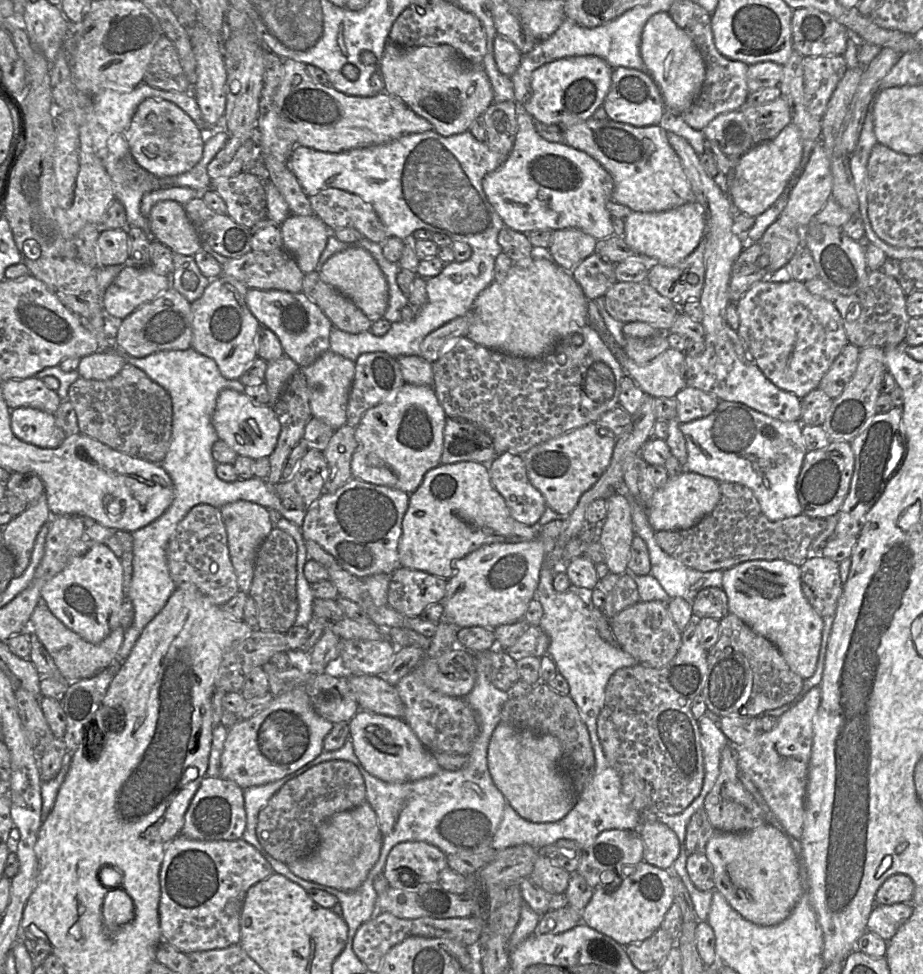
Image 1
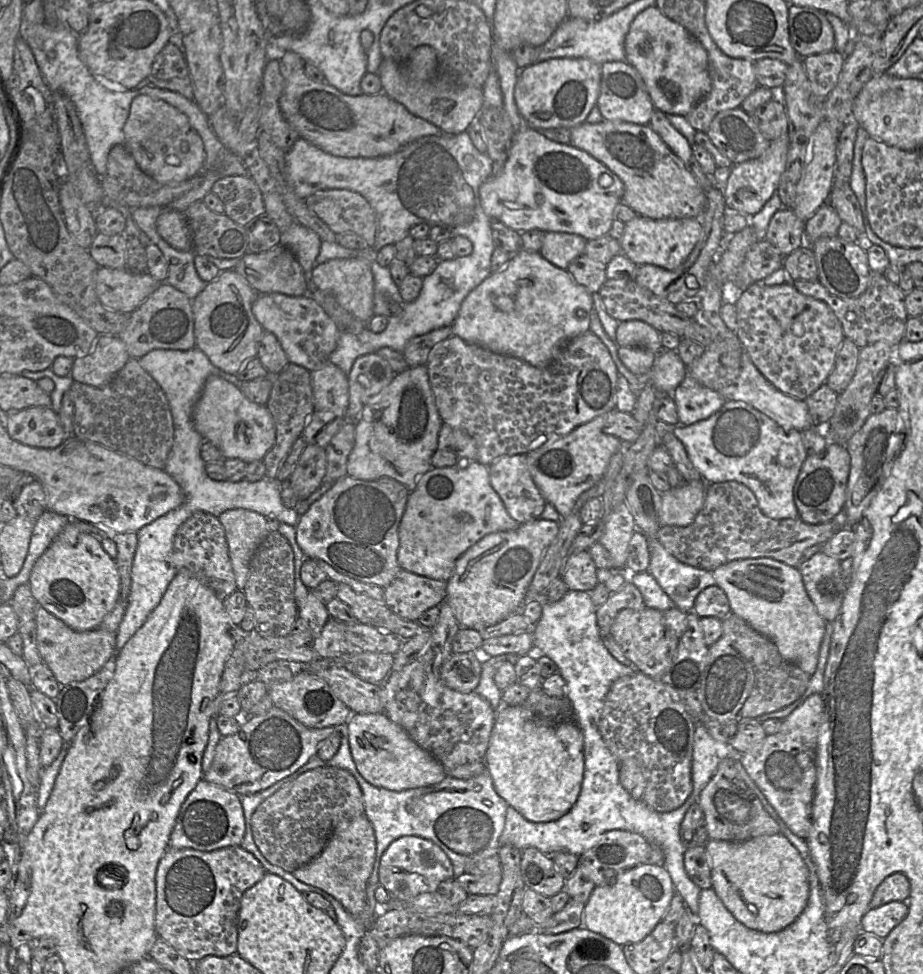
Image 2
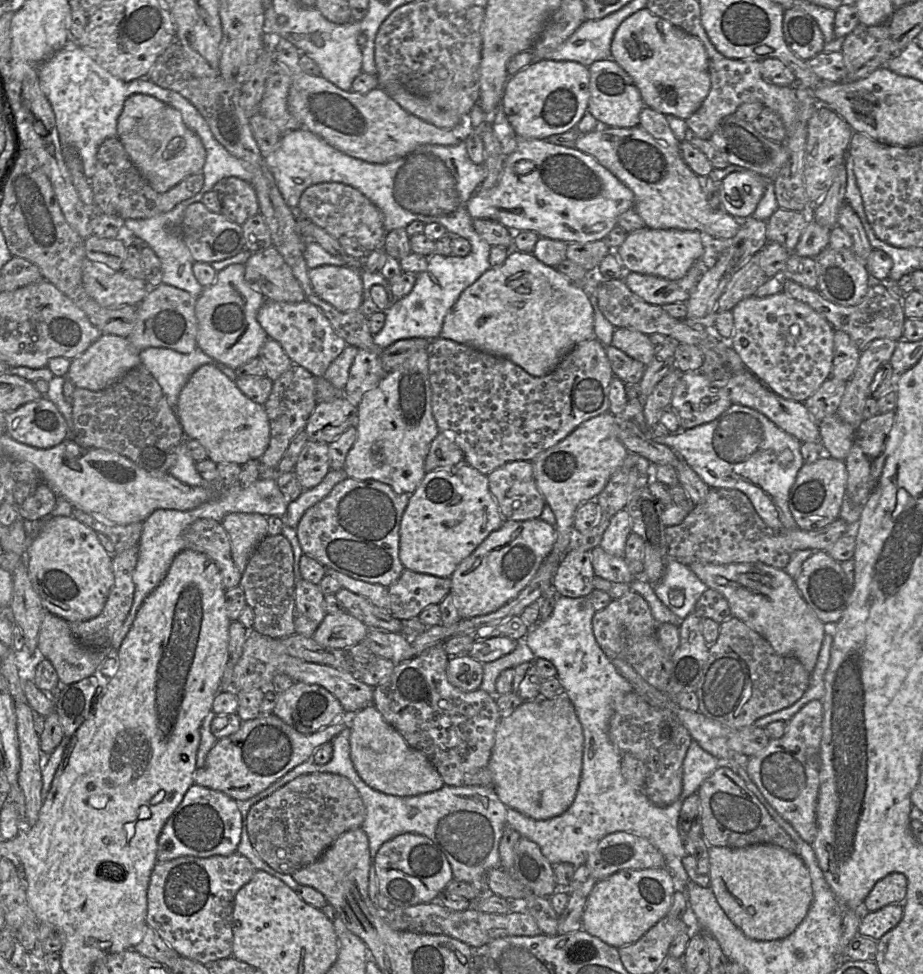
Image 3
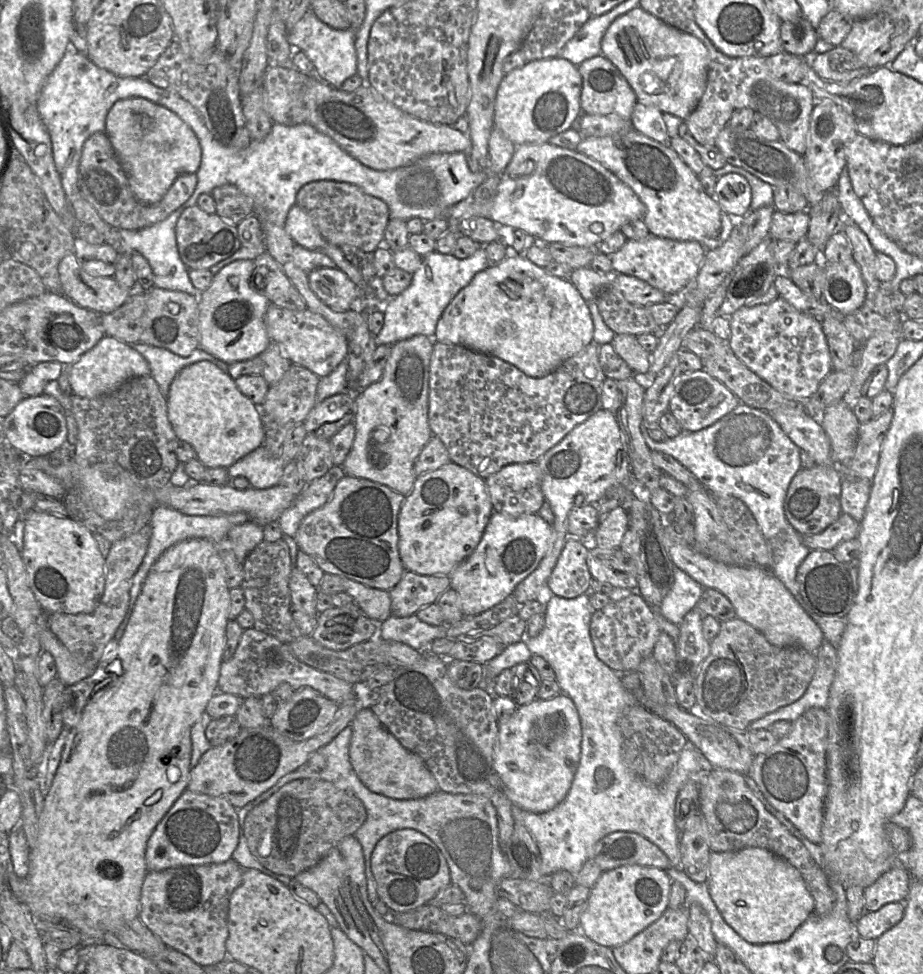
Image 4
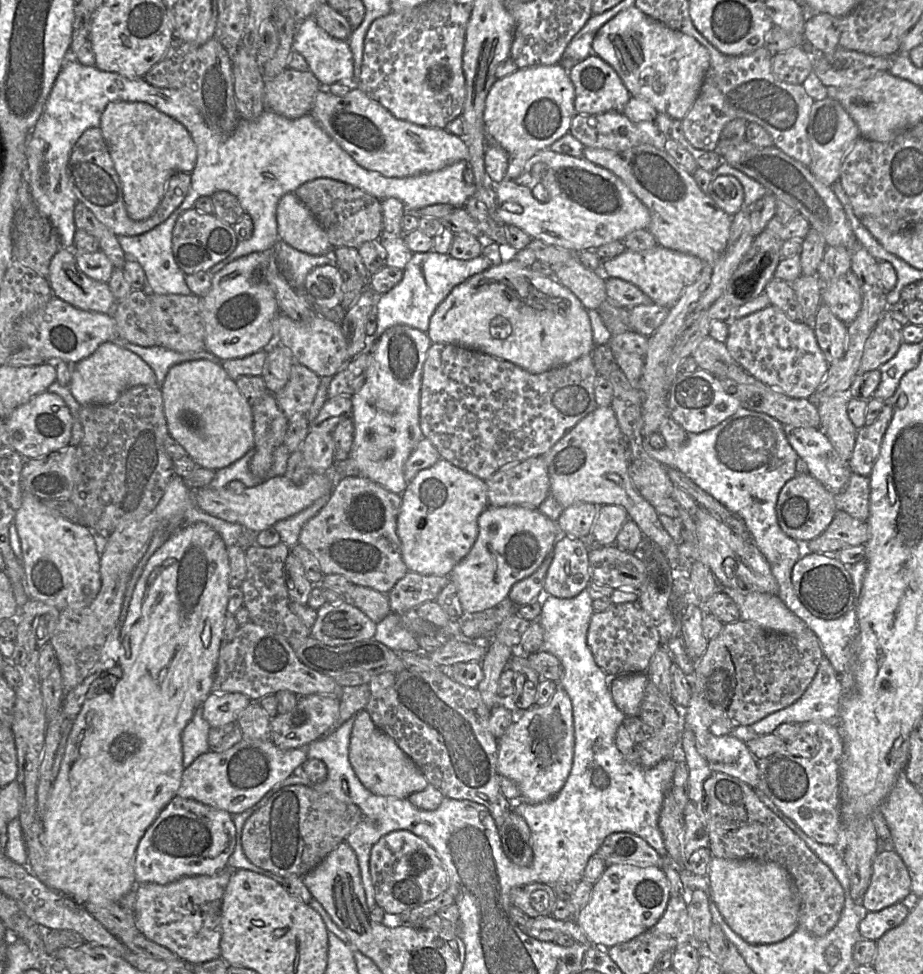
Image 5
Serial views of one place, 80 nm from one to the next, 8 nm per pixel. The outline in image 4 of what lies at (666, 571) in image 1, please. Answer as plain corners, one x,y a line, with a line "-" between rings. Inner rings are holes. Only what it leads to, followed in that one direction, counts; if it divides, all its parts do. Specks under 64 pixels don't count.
674,566
674,582
660,606
654,608
669,622
679,625
684,616
697,608
704,588
688,574

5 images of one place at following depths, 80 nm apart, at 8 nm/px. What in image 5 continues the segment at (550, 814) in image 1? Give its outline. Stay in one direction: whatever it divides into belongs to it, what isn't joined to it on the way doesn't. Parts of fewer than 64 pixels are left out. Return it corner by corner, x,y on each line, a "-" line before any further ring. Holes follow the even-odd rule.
558,685
550,701
525,711
513,711
513,720
498,739
497,772
512,780
521,793
520,801
542,803
556,796
570,774
574,751
572,704

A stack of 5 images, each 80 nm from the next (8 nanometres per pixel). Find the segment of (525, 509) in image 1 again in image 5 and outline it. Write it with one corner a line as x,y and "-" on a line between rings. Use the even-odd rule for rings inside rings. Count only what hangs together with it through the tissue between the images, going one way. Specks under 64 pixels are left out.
543,456
510,463
486,481
489,505
538,509
550,495
550,479

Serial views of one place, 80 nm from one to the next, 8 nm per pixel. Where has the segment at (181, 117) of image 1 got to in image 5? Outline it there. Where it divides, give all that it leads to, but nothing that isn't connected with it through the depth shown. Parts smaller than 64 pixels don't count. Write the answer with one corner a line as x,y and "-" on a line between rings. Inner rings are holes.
110,102
102,113
99,128
120,178
127,214
133,220
144,220
156,210
164,196
169,179
175,173
191,173
195,168
197,147
188,130
177,120
147,103

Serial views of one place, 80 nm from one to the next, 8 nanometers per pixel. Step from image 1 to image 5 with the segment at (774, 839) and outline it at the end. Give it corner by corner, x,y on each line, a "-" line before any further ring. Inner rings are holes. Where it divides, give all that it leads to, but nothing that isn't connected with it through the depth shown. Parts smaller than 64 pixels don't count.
712,857
707,879
709,892
721,916
750,944
777,943
798,928
799,897
789,873
775,862

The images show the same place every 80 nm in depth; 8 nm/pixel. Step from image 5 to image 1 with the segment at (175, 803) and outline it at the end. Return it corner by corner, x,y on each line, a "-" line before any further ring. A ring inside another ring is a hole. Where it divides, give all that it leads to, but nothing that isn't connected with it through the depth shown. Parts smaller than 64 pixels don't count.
205,776
185,813
181,835
199,841
235,841
242,838
245,827
243,789
231,780

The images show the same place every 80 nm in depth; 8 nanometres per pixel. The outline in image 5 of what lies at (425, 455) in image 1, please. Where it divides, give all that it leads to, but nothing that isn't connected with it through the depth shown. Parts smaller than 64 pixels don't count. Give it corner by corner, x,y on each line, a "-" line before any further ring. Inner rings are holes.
403,324
389,327
378,339
370,343
367,349
371,353
370,365
365,382
351,396
354,440
350,458
355,462
360,476
399,495
402,495
408,485
404,477
405,463
417,444
424,438
420,427
420,390
423,365
431,344
427,333
419,329

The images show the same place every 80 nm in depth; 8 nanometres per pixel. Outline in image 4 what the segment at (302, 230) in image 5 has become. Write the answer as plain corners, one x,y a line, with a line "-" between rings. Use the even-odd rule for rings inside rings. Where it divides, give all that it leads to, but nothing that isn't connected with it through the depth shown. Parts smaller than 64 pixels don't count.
297,204
289,210
284,228
294,243
309,250
322,250
328,244
311,217

